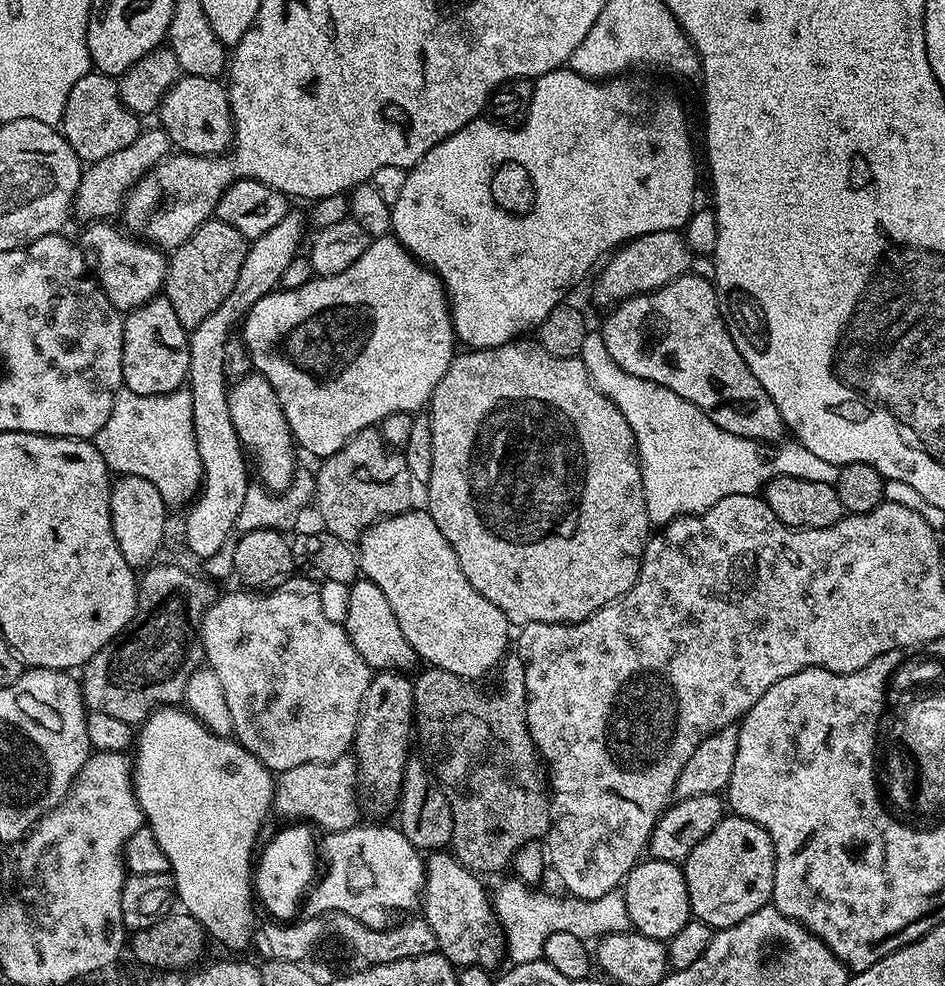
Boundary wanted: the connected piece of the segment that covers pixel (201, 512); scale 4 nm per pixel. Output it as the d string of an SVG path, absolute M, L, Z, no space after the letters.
M290 210L277 226L249 243L246 259L238 270L237 281L225 301L214 314L204 318L189 333L190 366L186 386L191 394L191 420L194 422L195 445L203 466L203 488L193 501L184 522L187 548L198 558L210 558L224 546L248 497L250 468L243 444L230 422L228 379L225 375L225 346L232 338L231 330L243 321L254 303L275 291L282 273L298 255L306 220L296 210Z

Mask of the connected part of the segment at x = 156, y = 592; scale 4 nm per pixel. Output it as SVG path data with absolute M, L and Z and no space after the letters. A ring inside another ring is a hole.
M153 563L143 569L139 577L132 623L109 644L102 646L102 650L98 650L98 654L94 654L94 658L90 658L82 669L85 705L91 711L111 714L113 718L133 726L143 724L151 712L158 708L179 705L184 699L190 676L205 663L200 626L214 596L212 588L206 581L191 576L186 569L176 564L160 563Z

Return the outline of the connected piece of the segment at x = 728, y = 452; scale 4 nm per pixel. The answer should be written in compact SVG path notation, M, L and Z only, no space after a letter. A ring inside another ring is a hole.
M589 331L586 342L582 342L578 359L586 366L596 389L610 398L610 402L614 402L614 406L622 412L622 418L626 418L634 434L642 486L646 494L646 510L653 525L663 526L679 516L694 516L698 512L710 510L714 502L722 502L722 498L730 498L730 494L757 495L776 476L797 476L814 482L836 483L838 466L834 462L825 462L818 458L818 454L803 450L795 450L789 456L774 456L770 460L764 456L765 449L757 441L747 440L714 426L707 414L698 410L698 406L686 402L686 398L678 398L674 390L658 388L654 382L626 374L626 370L622 370L618 362L610 358L610 350L606 350L606 342L599 331Z

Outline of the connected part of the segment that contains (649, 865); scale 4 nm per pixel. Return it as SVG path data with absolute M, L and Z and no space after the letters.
M651 858L641 859L625 876L622 891L626 898L626 910L630 914L632 928L655 940L666 942L674 938L674 934L678 934L678 930L682 930L682 926L686 926L686 922L693 919L690 898L686 890L686 878L680 864L671 864L665 860Z

